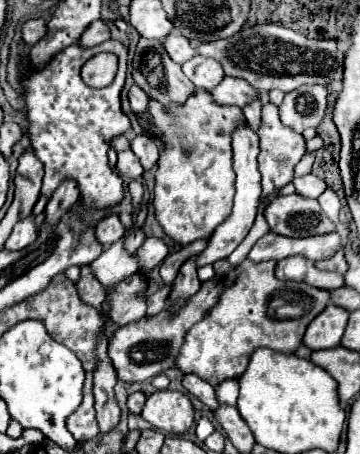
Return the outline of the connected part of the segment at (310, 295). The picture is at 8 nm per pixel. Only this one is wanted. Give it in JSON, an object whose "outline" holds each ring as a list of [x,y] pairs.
{"outline":[[[244,259],[224,279],[226,291],[210,315],[196,323],[182,345],[176,365],[182,373],[194,373],[210,385],[220,385],[226,379],[238,379],[256,347],[294,353],[302,345],[308,323],[330,303],[330,291],[314,289],[306,283],[278,281],[274,277],[274,261],[254,263]]]}

